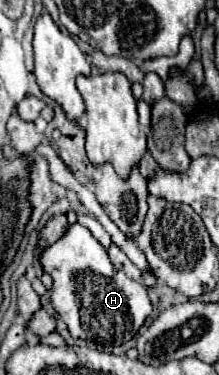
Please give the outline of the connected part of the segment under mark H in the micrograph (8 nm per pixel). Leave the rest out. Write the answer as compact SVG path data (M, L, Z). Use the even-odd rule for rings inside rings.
M80 223L70 225L68 233L50 245L40 261L44 271L54 279L52 305L66 321L72 337L88 339L104 347L122 345L138 333L152 313L146 287L126 277L124 271L118 271L110 263L106 249Z

